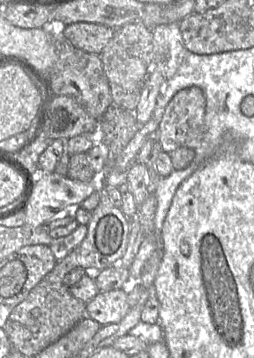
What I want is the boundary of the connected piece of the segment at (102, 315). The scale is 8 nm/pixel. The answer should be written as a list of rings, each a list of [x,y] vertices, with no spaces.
[[[124,289],[99,292],[86,304],[86,315],[101,325],[119,323],[130,309]]]

